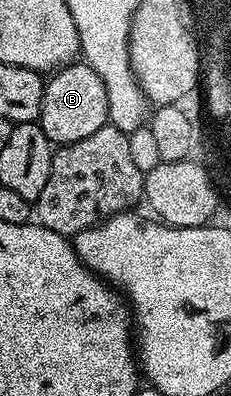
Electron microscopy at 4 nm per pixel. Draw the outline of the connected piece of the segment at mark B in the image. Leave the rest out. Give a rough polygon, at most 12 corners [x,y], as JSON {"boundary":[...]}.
{"boundary":[[86,63],[44,82],[38,123],[56,147],[109,124],[106,83]]}

